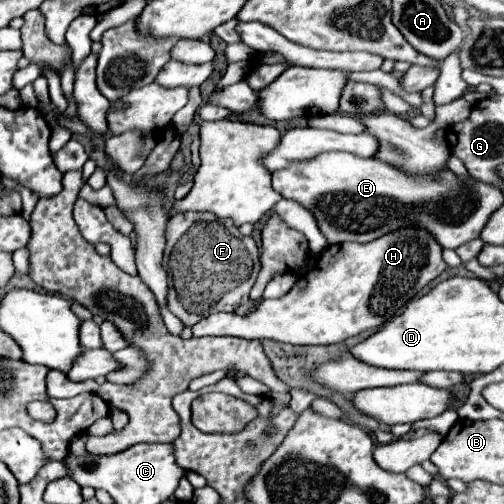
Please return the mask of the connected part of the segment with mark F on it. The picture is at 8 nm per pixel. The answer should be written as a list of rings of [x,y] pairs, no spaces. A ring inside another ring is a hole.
[[[184,212],[168,220],[164,266],[170,274],[172,290],[178,292],[170,292],[170,312],[184,324],[194,326],[210,312],[234,312],[242,300],[248,298],[260,272],[260,258],[256,242],[242,240],[238,228],[234,228],[232,222],[216,222],[210,212]],[[180,240],[184,240],[184,244]],[[202,272],[210,274],[204,276]]]

